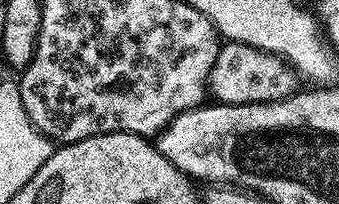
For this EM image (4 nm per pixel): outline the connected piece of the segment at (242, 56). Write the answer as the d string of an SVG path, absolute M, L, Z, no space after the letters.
M224 42L217 53L217 61L213 61L213 69L209 80L209 91L216 95L220 104L224 103L278 103L281 99L288 99L290 95L300 90L300 72L292 67L286 59L280 55L274 55L268 51L245 45L244 43Z

